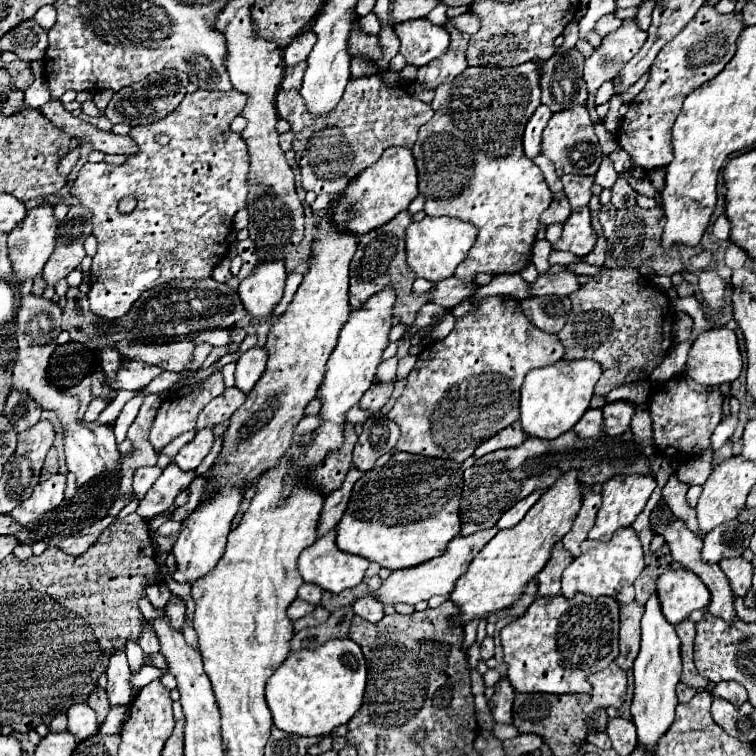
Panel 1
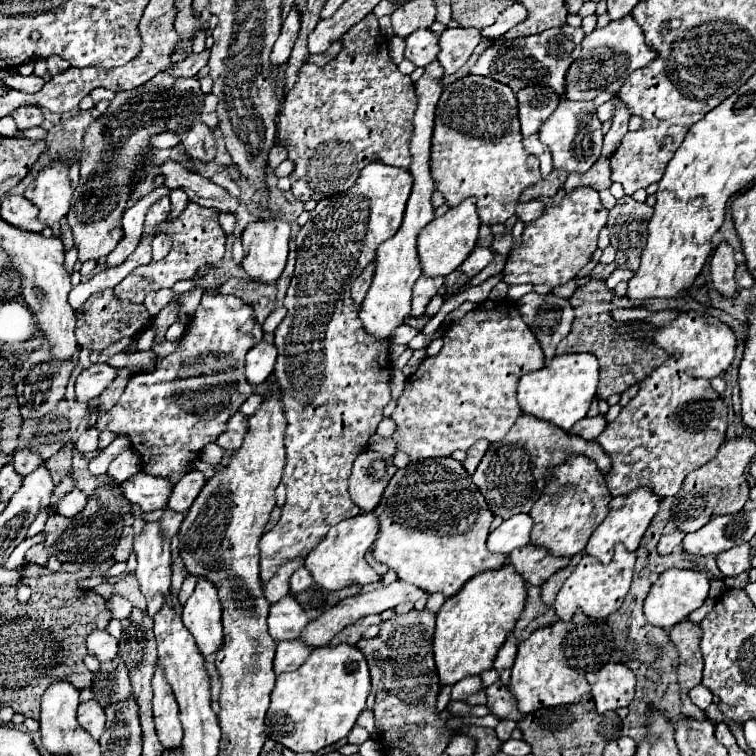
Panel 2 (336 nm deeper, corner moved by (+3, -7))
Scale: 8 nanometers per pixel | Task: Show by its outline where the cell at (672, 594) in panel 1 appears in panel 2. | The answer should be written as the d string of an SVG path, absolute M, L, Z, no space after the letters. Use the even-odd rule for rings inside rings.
M668 569L660 575L660 579L652 585L646 601L644 601L644 615L650 625L658 625L662 629L670 629L676 623L684 621L694 609L702 607L708 597L710 577L708 573L694 571L694 569Z

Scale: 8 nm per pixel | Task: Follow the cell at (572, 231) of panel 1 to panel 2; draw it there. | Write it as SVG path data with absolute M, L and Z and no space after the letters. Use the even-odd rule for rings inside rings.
M578 187L578 189L574 189L570 195L564 197L562 203L548 205L546 213L540 219L536 219L534 223L530 223L530 225L524 227L522 243L512 247L510 257L506 261L504 281L508 285L518 285L518 283L538 285L538 283L544 283L548 287L558 287L558 285L568 283L570 279L574 279L578 275L578 271L592 259L592 253L598 249L596 247L598 233L606 225L606 219L608 219L608 211L602 207L600 197L598 197L598 193L594 189L590 189L590 187Z

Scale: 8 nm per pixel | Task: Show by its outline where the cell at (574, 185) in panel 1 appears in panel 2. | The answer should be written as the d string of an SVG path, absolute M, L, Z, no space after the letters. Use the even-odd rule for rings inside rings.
M600 157L586 173L570 173L566 183L564 183L564 191L574 191L576 187L592 187L596 191L608 189L612 185L610 179L612 171L610 171L610 159L608 157Z

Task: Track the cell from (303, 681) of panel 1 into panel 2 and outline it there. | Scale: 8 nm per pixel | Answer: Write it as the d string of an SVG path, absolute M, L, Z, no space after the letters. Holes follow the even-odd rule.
M316 647L302 667L276 677L276 687L270 695L270 709L264 719L266 735L294 753L316 753L350 733L366 705L368 693L368 663L356 647Z

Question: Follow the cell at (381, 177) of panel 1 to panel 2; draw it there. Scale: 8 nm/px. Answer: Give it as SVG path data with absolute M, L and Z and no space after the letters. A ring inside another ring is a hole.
M380 161L370 163L358 177L358 181L342 195L326 197L318 201L308 223L298 231L296 245L296 269L290 281L284 307L288 309L284 321L276 329L276 369L274 377L284 395L284 413L288 421L286 429L286 467L282 471L282 483L286 485L286 503L282 507L280 521L260 537L260 581L266 581L278 571L278 567L294 557L306 557L328 533L330 527L344 519L356 517L360 509L348 497L348 477L354 459L366 451L370 435L382 421L382 409L390 401L390 365L378 365L382 345L370 337L358 319L358 305L350 299L350 283L362 273L362 269L376 259L376 249L382 241L396 235L402 225L406 201L412 191L412 175L402 167L384 165Z

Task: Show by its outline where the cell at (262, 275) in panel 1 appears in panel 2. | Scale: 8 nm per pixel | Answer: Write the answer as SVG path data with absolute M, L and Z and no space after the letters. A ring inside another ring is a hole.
M268 219L250 223L242 233L244 261L242 267L256 283L276 283L288 259L290 225L286 221Z

